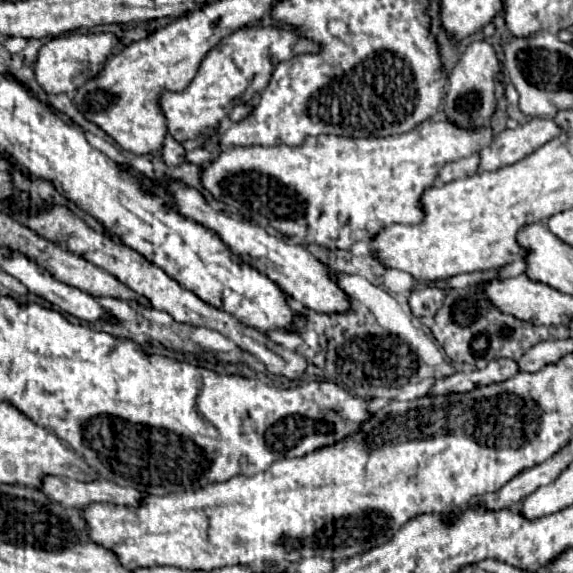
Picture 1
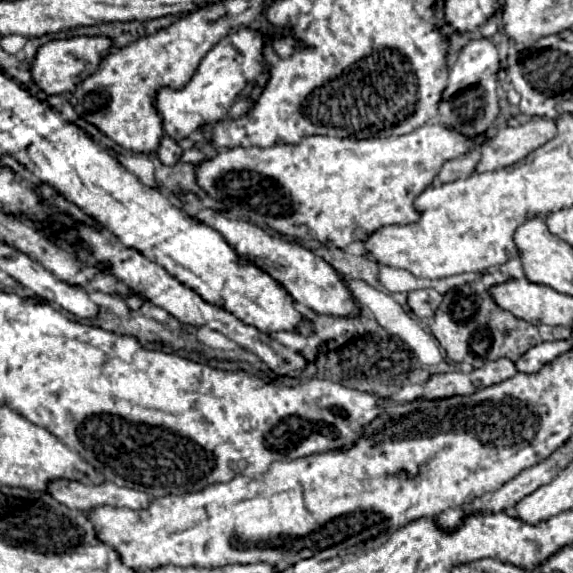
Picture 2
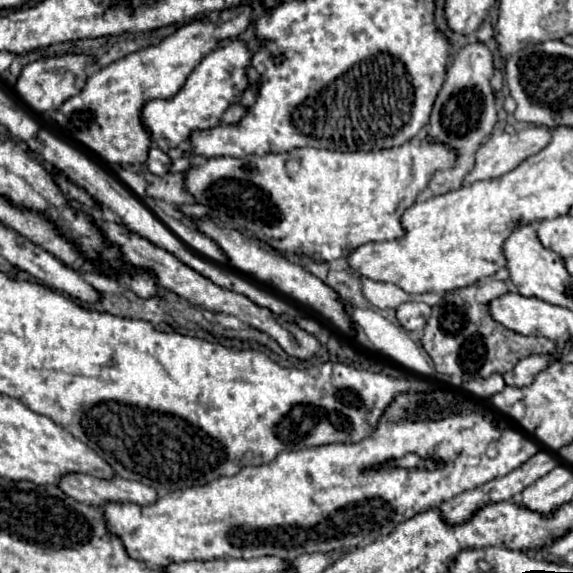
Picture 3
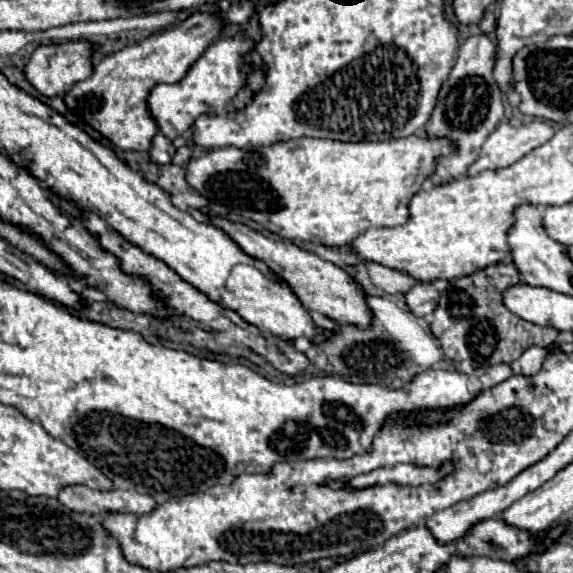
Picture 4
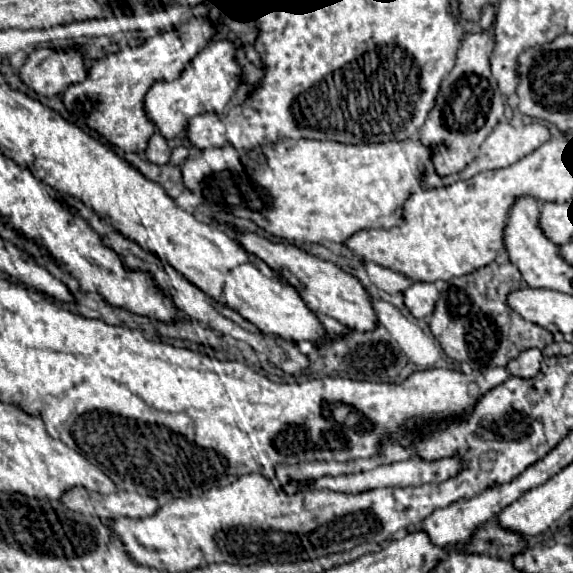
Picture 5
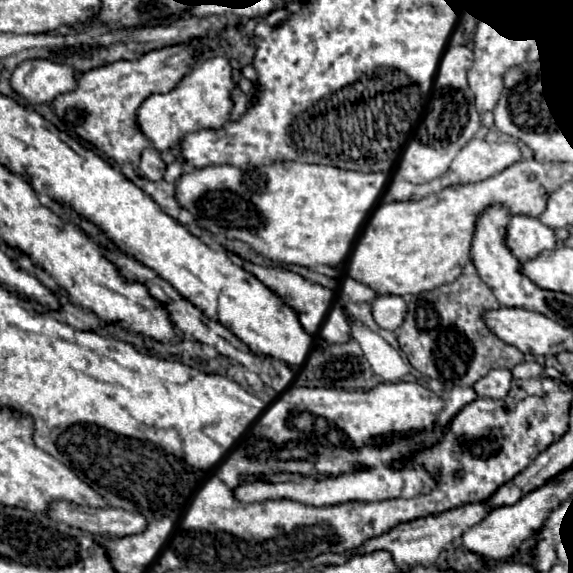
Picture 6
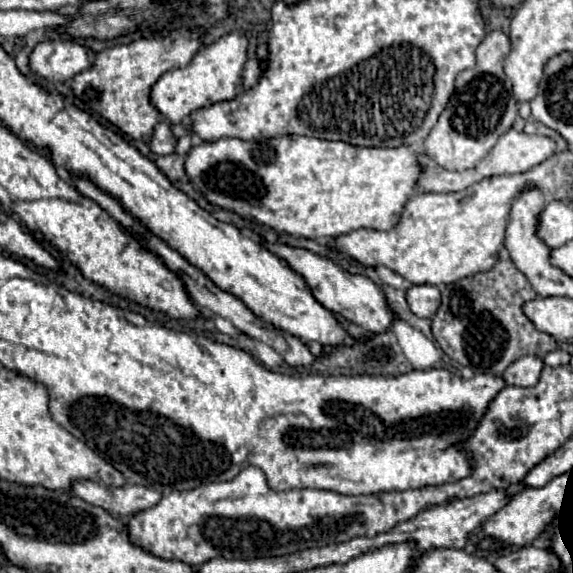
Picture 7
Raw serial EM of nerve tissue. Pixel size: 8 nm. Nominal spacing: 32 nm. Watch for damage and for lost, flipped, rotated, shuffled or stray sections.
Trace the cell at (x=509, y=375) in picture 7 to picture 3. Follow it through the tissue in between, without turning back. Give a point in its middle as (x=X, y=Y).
(x=522, y=375)

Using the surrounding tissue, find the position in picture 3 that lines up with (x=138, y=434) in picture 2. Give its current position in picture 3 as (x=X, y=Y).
(x=146, y=423)

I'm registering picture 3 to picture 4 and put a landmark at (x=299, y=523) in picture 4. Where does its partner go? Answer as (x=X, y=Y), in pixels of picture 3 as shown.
(x=305, y=515)

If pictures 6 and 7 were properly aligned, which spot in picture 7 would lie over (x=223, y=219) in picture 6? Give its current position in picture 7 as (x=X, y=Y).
(x=232, y=191)

